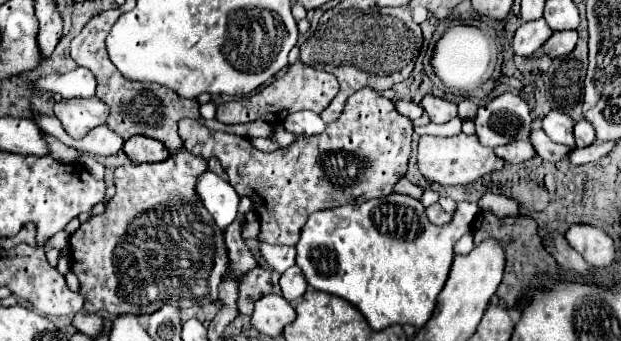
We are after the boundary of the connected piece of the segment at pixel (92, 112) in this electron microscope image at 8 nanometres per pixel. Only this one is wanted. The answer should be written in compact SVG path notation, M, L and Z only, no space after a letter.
M61 99L55 103L55 117L63 123L63 129L73 137L85 137L93 127L103 125L109 117L107 105L97 99Z

